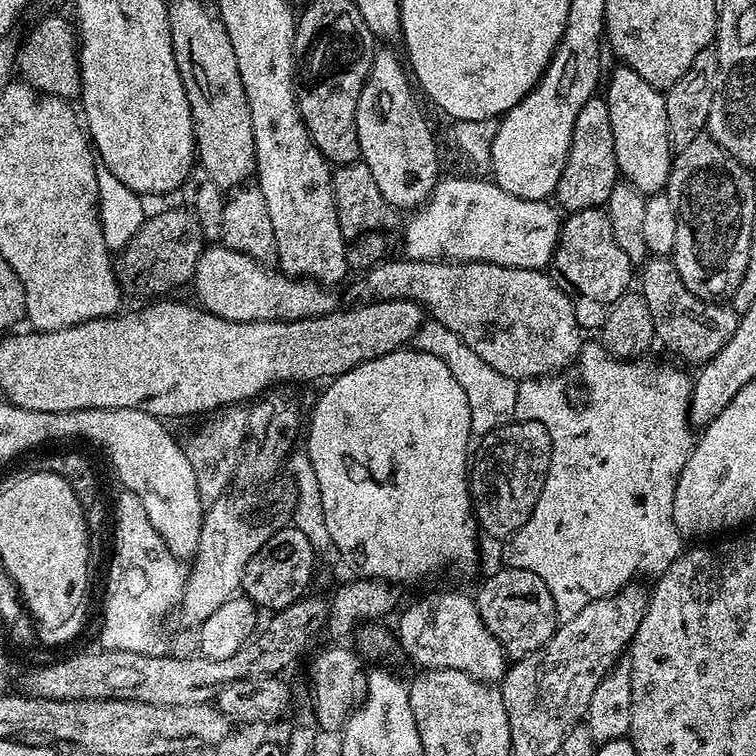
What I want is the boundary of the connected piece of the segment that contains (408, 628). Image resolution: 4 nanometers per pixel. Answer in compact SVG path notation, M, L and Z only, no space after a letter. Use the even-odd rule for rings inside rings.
M448 592L440 596L436 604L432 600L422 600L418 604L412 604L400 616L400 625L394 628L394 636L398 641L399 651L402 650L416 664L421 664L421 669L431 670L440 668L444 672L465 672L483 684L495 685L503 681L504 673L510 667L510 657L504 653L504 648L486 630L486 622L482 622L480 611L476 609L475 599L471 595L463 596L460 592Z

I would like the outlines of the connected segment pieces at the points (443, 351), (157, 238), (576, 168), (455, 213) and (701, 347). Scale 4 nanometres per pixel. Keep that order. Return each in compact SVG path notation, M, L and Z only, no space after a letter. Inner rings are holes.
M428 318L416 332L414 341L415 347L426 354L434 354L450 369L450 374L454 374L455 380L462 386L462 391L466 393L466 402L470 402L470 422L472 431L477 437L485 437L489 432L494 432L502 425L509 423L516 414L516 386L517 381L506 378L494 370L494 366L482 362L458 334L446 330L438 321Z
M177 208L149 215L135 235L130 245L130 257L136 264L138 278L132 288L150 292L154 288L164 290L170 284L177 284L179 289L183 289L195 277L197 262L206 247L206 241L191 213L187 209ZM150 268L152 272L144 272Z
M594 94L586 106L578 110L578 118L574 118L574 134L570 138L570 150L566 164L562 166L562 176L558 178L554 200L568 214L587 208L599 208L607 205L610 190L614 190L617 182L614 130L610 130L608 101L603 95Z
M447 176L436 181L436 189L429 194L426 203L415 209L409 215L412 217L403 225L403 255L407 259L445 259L449 262L473 260L483 264L497 264L522 270L544 270L551 265L552 255L560 237L562 216L548 200L527 200L518 198L514 194L506 194L506 190L502 190L488 178L467 180L464 176Z
M668 258L645 259L638 272L638 291L646 298L646 306L650 306L650 322L654 322L654 337L660 340L676 356L681 356L688 364L703 366L734 338L734 330L738 330L740 316L727 303L703 300L690 290L686 290L686 282L678 278L678 270Z

